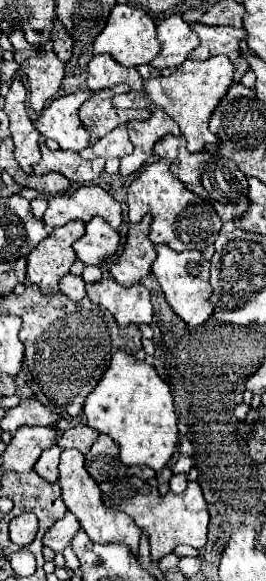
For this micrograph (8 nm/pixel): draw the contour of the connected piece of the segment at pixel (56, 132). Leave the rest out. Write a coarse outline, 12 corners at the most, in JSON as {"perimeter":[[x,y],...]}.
{"perimeter":[[91,91],[55,99],[35,127],[61,149],[81,151],[91,135],[77,111]]}

